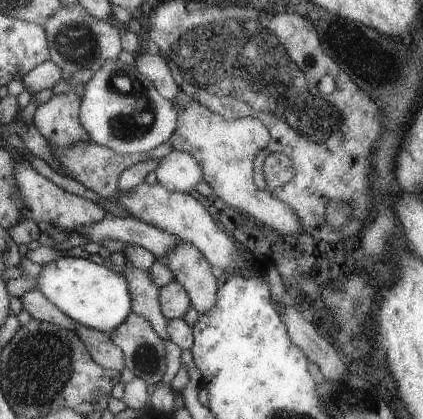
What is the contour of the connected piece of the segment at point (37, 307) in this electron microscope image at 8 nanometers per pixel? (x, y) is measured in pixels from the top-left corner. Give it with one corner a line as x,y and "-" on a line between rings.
38,289
27,290
24,296
18,299
21,301
21,309
33,319
75,331
75,322
63,314
55,304
48,302

